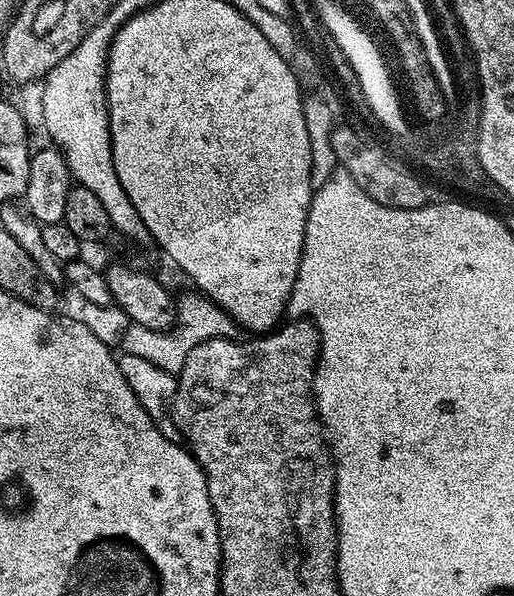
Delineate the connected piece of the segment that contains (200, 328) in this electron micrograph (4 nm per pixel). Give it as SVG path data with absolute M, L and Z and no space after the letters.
M195 292L190 293L179 296L176 301L177 323L174 328L166 332L147 331L143 327L131 324L121 339L120 351L123 354L138 355L139 358L144 358L147 362L159 366L161 370L178 375L185 365L187 355L195 346L209 340L232 339L237 331L234 321L212 300Z

